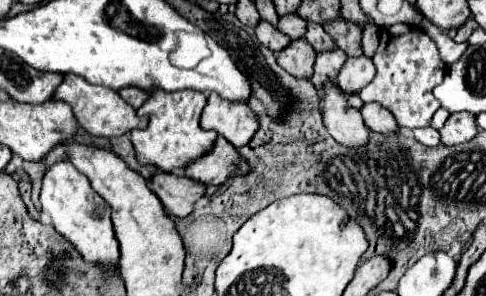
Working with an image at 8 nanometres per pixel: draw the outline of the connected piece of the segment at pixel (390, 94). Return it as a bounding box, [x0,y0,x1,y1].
[360,24,446,128]

